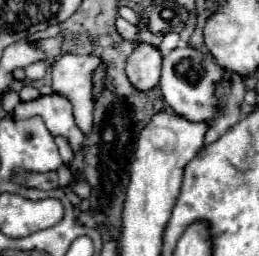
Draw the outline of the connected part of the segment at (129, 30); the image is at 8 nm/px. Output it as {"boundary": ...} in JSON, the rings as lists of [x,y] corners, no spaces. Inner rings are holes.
{"boundary":[[[117,17],[115,27],[117,27],[117,33],[119,33],[125,41],[135,41],[137,35],[139,35],[139,27],[133,25],[133,23],[127,23],[127,21],[121,19],[121,17]]]}

